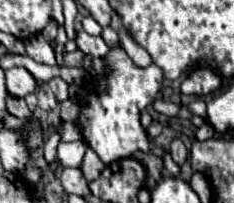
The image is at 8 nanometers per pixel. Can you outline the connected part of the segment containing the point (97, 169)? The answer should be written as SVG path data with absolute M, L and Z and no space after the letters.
M88 148L88 150L86 150L86 156L84 156L84 162L82 162L82 166L80 166L84 178L86 178L88 182L96 180L96 178L100 176L102 168L104 168L104 162L100 162L100 158L94 154L94 150Z

